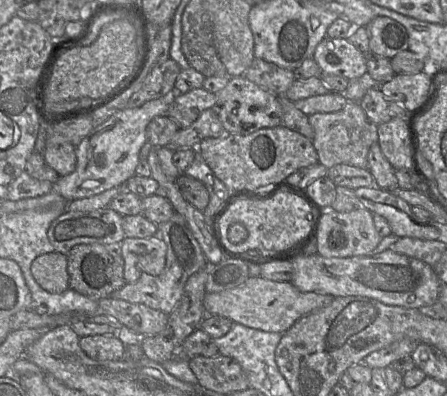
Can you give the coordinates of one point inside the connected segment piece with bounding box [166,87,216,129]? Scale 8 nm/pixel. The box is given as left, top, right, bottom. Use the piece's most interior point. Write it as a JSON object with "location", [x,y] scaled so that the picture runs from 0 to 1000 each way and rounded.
{"location":[416,270]}

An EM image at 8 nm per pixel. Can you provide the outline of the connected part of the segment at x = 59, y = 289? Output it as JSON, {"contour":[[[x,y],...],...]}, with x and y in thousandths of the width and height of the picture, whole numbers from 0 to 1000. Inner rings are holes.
{"contour":[[[132,636],[96,641],[69,664],[69,689],[105,737],[134,742],[154,727],[150,646]]]}

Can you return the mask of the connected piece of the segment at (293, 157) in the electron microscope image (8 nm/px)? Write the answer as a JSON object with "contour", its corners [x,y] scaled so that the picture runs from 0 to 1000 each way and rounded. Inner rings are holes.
{"contour":[[[633,316],[584,323],[550,341],[503,338],[492,348],[459,348],[436,374],[512,482],[624,467],[660,432],[711,412],[700,356]]]}

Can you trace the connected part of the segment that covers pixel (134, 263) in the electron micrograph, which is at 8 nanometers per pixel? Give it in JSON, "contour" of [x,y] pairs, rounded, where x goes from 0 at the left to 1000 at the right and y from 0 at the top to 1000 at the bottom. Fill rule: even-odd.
{"contour":[[[356,593],[277,601],[264,621],[277,657],[277,705],[300,715],[324,689],[353,697],[367,682],[374,621]]]}

